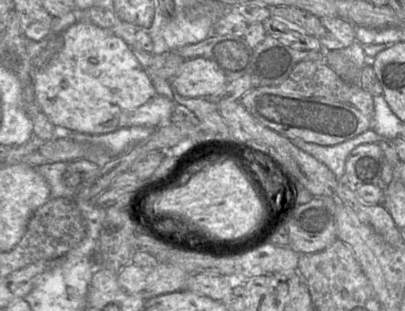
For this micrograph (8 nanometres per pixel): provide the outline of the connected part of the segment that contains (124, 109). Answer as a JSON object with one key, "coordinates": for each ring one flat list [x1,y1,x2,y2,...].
{"coordinates":[[78,20,51,39,33,59,33,88,41,111,56,126,98,135,129,127,158,128,170,122,173,103,155,90,129,45,112,32]]}

